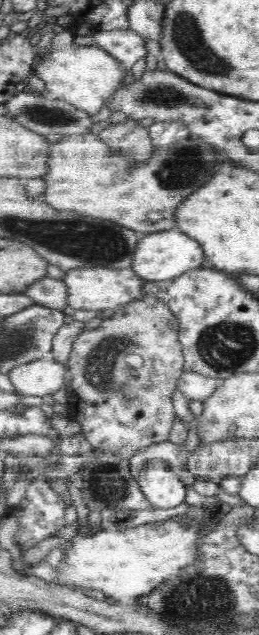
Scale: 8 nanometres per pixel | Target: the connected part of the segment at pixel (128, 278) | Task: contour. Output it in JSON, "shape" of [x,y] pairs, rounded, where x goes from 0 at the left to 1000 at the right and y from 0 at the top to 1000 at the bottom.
{"shape":[[[429,419],[367,420],[344,425],[274,425],[259,427],[243,444],[266,449],[266,479],[293,488],[402,490],[429,487],[444,491],[514,476],[552,474],[583,465],[568,458],[571,441],[537,433],[514,420],[440,424]]]}

